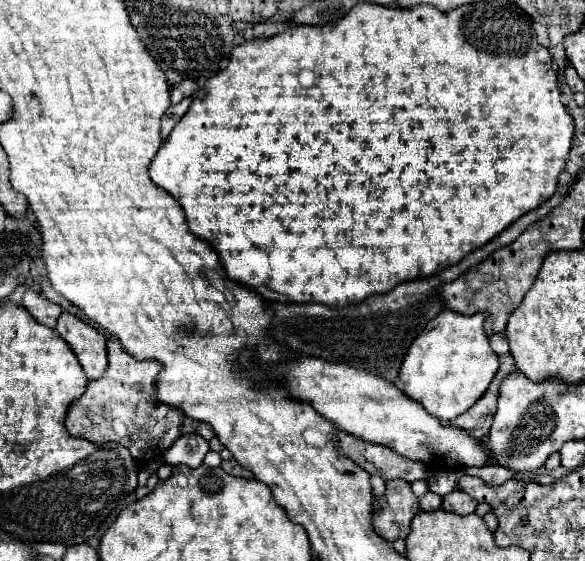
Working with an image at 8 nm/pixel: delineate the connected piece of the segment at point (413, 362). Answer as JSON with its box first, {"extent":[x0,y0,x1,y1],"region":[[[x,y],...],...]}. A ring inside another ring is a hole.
{"extent":[398,310,498,422],"region":[[[442,310],[410,344],[404,362],[398,372],[398,388],[416,398],[432,416],[442,422],[454,420],[466,412],[488,388],[492,376],[498,370],[498,356],[488,344],[482,322],[486,314],[478,312],[462,316],[450,310]]]}

